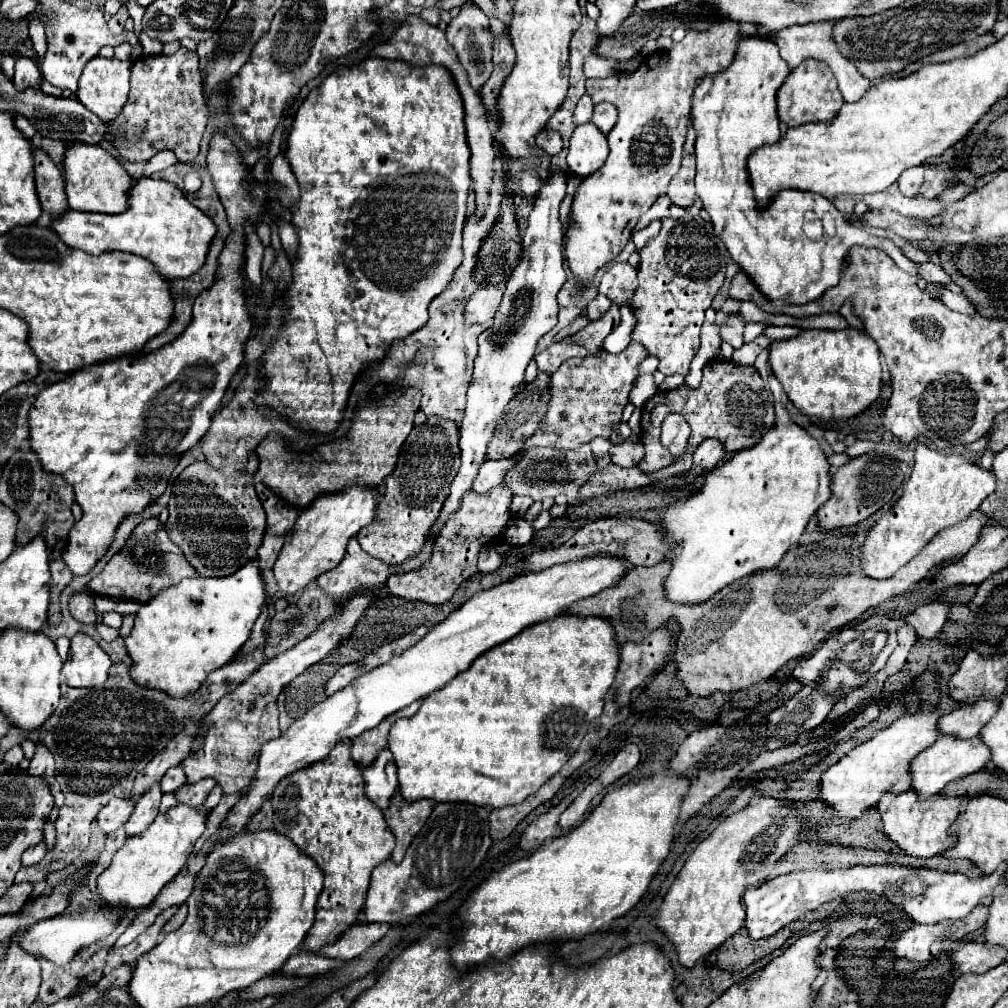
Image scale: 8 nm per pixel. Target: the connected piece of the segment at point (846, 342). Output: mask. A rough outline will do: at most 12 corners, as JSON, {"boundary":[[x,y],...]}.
{"boundary":[[847,330],[777,340],[793,406],[847,420],[881,394],[875,340]]}

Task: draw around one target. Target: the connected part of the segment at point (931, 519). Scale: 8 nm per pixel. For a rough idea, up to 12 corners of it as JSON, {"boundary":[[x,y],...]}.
{"boundary":[[917,444],[901,498],[859,548],[861,574],[893,576],[969,518],[995,474]]}

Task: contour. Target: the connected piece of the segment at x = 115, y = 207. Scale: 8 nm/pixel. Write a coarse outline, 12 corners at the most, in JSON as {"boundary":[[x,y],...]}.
{"boundary":[[71,144],[69,206],[121,214],[135,180],[101,146]]}

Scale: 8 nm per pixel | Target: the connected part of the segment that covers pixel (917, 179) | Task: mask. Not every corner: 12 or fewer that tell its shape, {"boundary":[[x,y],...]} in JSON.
{"boundary":[[923,166],[909,168],[897,180],[905,196],[917,196]]}

